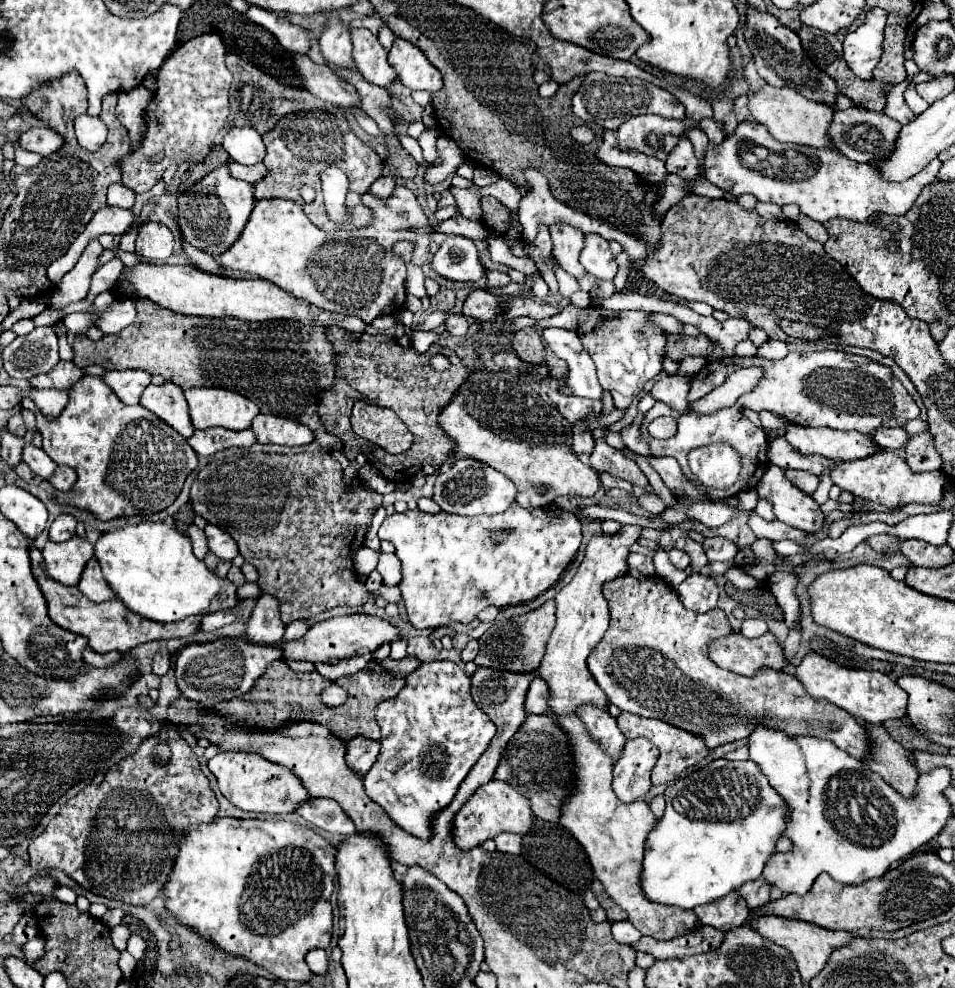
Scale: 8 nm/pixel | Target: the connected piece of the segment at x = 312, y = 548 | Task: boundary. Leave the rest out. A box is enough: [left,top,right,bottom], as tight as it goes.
[191,451,381,625]

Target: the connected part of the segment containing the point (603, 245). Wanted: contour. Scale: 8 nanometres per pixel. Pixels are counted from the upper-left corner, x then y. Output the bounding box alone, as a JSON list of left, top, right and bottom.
[581,233,617,279]

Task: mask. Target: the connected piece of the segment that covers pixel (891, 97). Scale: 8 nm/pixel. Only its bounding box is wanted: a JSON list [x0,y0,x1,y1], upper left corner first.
[885,85,917,125]

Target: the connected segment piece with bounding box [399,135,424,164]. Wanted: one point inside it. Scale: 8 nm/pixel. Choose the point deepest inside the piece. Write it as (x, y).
(411, 145)

